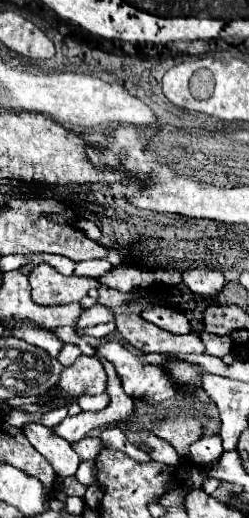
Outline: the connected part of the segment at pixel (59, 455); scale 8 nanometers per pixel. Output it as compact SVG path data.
M25 423L23 433L33 443L33 447L53 465L59 477L75 475L81 463L81 457L71 449L69 441L65 441L63 437L57 437L51 429L47 429L41 423Z

